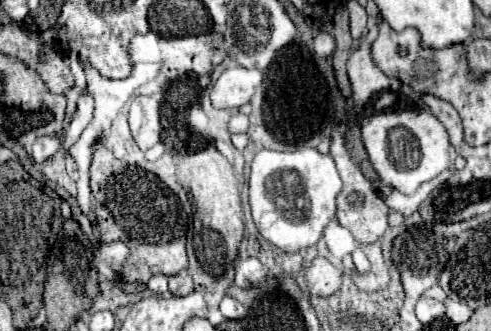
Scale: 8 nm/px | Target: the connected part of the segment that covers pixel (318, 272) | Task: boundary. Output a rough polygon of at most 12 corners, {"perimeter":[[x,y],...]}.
{"perimeter":[[315,258],[305,272],[315,296],[331,296],[343,272],[327,258]]}

